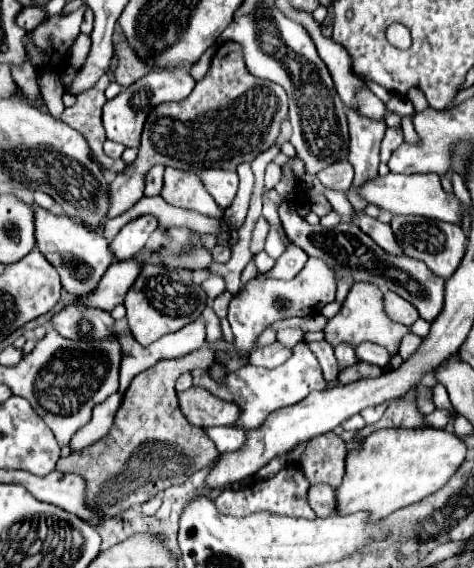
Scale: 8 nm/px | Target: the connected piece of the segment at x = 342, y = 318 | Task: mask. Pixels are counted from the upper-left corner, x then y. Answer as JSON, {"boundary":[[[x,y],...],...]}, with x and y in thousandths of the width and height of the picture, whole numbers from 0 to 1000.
{"boundary":[[[747,498],[734,512],[734,523],[722,533],[722,544],[684,576],[684,597],[700,611],[709,611],[717,604],[734,604],[743,614],[751,614],[755,604],[781,600],[781,604],[797,604],[797,607],[814,611],[823,621],[840,618],[844,600],[857,586],[861,586],[857,572],[844,572],[814,555],[810,516],[785,498]]]}

